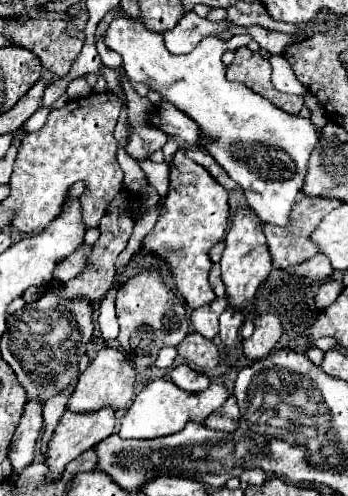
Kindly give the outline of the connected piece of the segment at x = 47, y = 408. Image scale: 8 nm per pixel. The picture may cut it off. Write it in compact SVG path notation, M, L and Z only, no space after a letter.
M63 392L59 398L53 396L51 400L45 402L43 406L43 418L45 418L45 430L43 430L43 436L41 436L41 456L45 456L45 448L49 446L49 436L53 436L53 428L57 428L61 416L65 414L65 402L69 400L67 392Z

